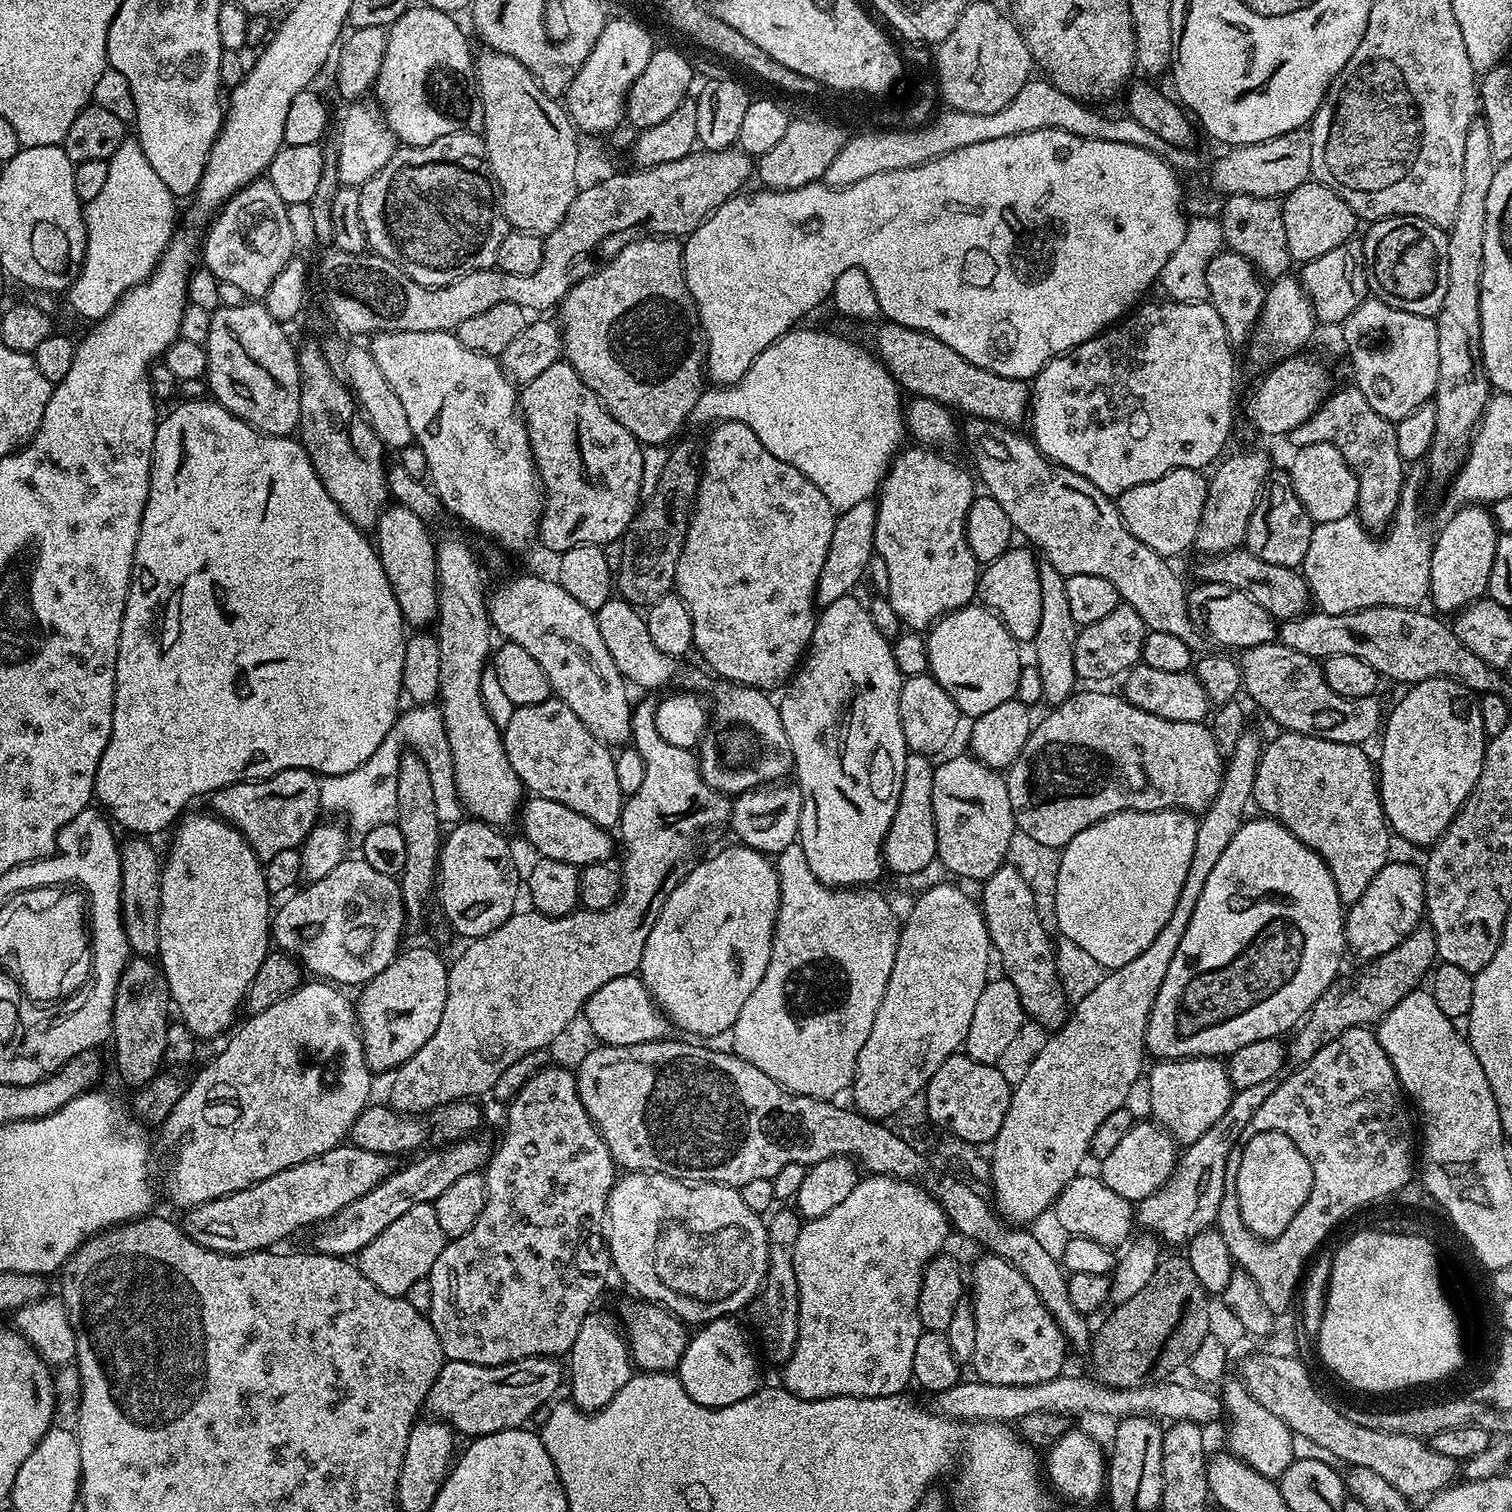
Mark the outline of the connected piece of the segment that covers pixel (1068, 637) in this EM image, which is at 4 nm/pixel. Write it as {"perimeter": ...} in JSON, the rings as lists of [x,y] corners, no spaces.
{"perimeter":[[[1041,559],[1039,566],[1038,580],[1042,582],[1042,622],[1038,626],[1038,634],[1034,641],[1034,666],[1038,674],[1042,674],[1044,700],[1055,706],[1070,698],[1078,688],[1078,677],[1074,670],[1074,642],[1078,626],[1070,614],[1070,606],[1066,599],[1066,577],[1054,570],[1054,566],[1048,560]]]}

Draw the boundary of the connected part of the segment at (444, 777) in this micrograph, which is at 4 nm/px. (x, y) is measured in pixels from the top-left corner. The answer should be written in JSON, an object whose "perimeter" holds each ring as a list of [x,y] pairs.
{"perimeter":[[[412,706],[401,711],[396,717],[396,727],[392,734],[387,736],[358,766],[358,770],[350,770],[350,774],[338,774],[337,776],[326,776],[320,782],[320,806],[325,813],[337,812],[340,816],[348,819],[346,828],[356,838],[362,838],[374,826],[379,824],[390,824],[396,819],[396,807],[398,806],[398,766],[402,755],[404,743],[405,749],[411,750],[424,760],[428,767],[428,773],[432,776],[434,786],[434,798],[436,805],[442,809],[442,820],[445,825],[455,826],[462,819],[462,805],[456,793],[454,782],[454,770],[452,769],[452,751],[446,738],[444,720],[440,716],[439,707],[436,706]]]}

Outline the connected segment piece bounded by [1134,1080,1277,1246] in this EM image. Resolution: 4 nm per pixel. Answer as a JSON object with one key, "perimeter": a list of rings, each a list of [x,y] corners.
{"perimeter":[[[1277,1081],[1262,1082],[1258,1086],[1246,1086],[1233,1095],[1230,1106],[1226,1106],[1226,1114],[1198,1138],[1198,1142],[1187,1145],[1179,1153],[1176,1170],[1171,1178],[1154,1194],[1139,1201],[1134,1208],[1134,1220],[1144,1230],[1155,1230],[1165,1245],[1187,1245],[1200,1232],[1204,1232],[1217,1223],[1218,1206],[1224,1203],[1226,1190],[1226,1161],[1230,1159],[1230,1150],[1245,1139],[1244,1131],[1250,1126],[1250,1118],[1270,1098],[1276,1089]]]}

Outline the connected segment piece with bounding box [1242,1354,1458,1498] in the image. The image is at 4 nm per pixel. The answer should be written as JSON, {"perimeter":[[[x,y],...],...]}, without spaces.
{"perimeter":[[[1248,1356],[1244,1360],[1242,1380],[1247,1384],[1250,1395],[1262,1402],[1262,1406],[1266,1406],[1270,1414],[1282,1418],[1282,1422],[1293,1433],[1303,1434],[1315,1441],[1315,1444],[1329,1449],[1341,1465],[1374,1470],[1374,1474],[1386,1478],[1386,1482],[1390,1482],[1390,1486],[1394,1486],[1394,1490],[1404,1496],[1427,1498],[1449,1487],[1457,1479],[1457,1460],[1438,1454],[1432,1449],[1431,1443],[1425,1442],[1421,1437],[1370,1430],[1370,1426],[1362,1426],[1351,1415],[1339,1412],[1316,1389],[1316,1384],[1303,1363],[1306,1364],[1296,1356]]]}

